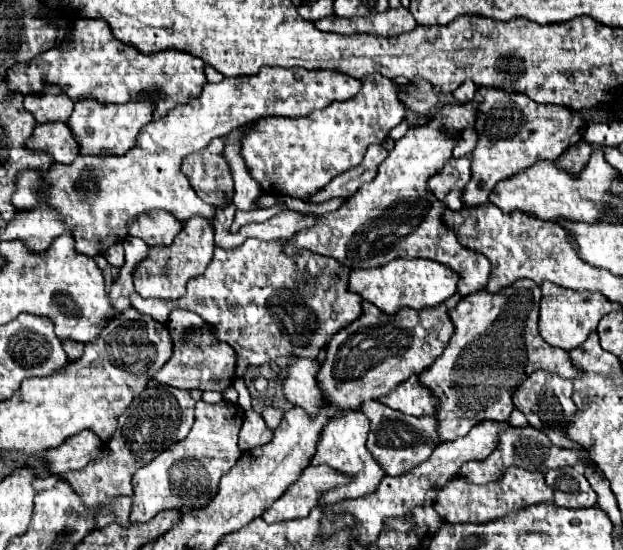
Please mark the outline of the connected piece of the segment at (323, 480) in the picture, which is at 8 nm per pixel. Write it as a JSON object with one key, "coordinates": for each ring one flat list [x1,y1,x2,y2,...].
{"coordinates":[[310,465,304,469,302,477,296,483,292,483,286,489,286,493,278,501,274,501,270,509,266,509,266,513,262,513,262,519,278,523,278,521,306,517,310,509,318,505,318,499,324,491,346,481,348,477,330,469,328,465,318,465,318,467]]}

